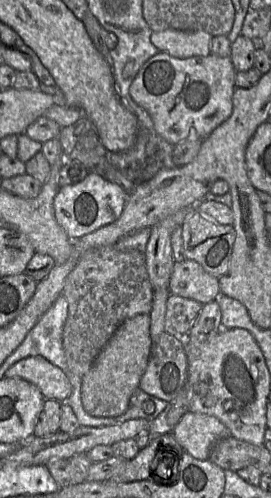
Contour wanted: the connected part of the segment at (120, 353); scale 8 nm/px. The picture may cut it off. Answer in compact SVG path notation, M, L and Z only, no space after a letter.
M139 314L125 320L98 355L91 369L82 377L82 404L85 411L95 417L115 417L126 412L148 366L152 348L150 315Z

